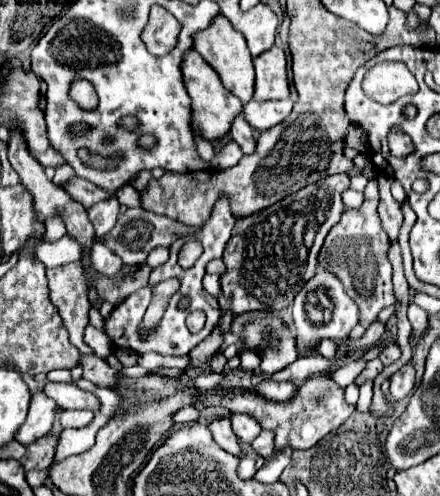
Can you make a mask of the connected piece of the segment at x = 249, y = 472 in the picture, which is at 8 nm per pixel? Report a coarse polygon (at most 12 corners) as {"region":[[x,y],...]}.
{"region":[[251,456],[240,459],[237,473],[243,480],[255,474],[255,460]]}

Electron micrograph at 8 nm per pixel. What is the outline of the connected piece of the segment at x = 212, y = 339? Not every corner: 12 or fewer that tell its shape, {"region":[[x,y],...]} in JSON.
{"region":[[215,328],[197,348],[191,350],[191,366],[205,364],[223,344]]}

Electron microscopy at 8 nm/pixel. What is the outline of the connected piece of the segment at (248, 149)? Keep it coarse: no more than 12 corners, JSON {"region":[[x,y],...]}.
{"region":[[243,114],[231,124],[231,138],[245,154],[255,150],[253,128]]}

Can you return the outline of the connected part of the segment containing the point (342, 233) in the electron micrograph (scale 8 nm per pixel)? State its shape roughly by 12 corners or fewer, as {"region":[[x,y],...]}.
{"region":[[377,182],[343,212],[317,260],[369,328],[395,302]]}

